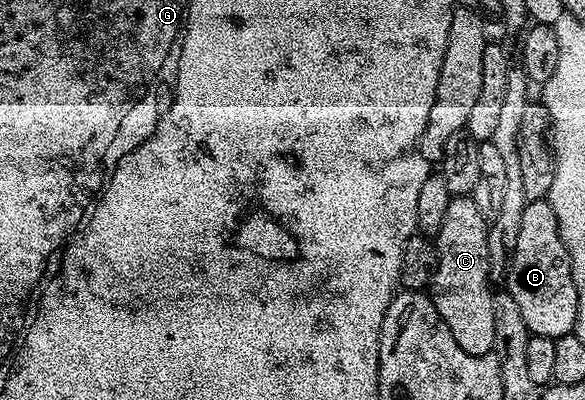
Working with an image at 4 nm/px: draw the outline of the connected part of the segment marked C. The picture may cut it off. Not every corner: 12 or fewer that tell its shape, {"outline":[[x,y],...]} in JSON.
{"outline":[[451,196],[428,296],[468,355],[495,352],[488,219]]}

